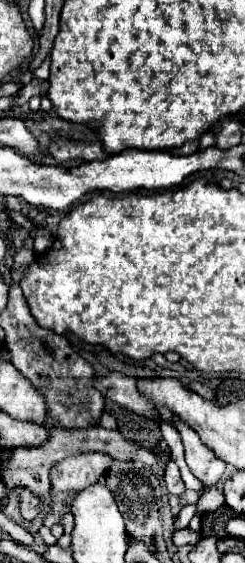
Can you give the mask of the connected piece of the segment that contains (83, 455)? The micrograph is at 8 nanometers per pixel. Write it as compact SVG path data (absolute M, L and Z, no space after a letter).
M78 452L74 456L68 456L50 472L52 488L78 492L98 482L98 478L110 470L112 462L114 458L106 452Z

